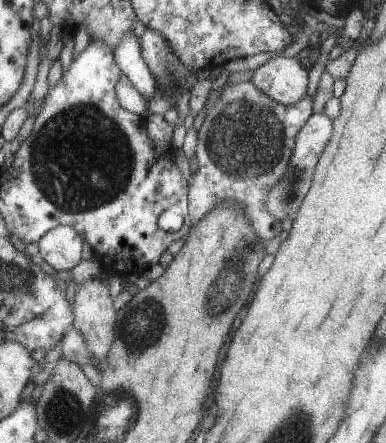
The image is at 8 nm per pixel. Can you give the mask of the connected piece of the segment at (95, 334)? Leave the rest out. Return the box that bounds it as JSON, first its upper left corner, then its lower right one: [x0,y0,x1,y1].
[72,277,116,370]

